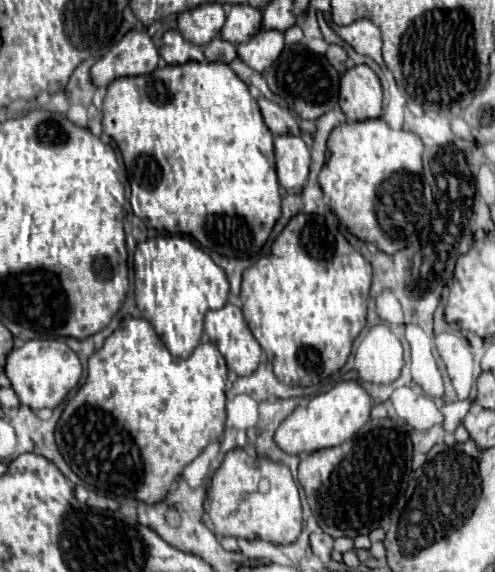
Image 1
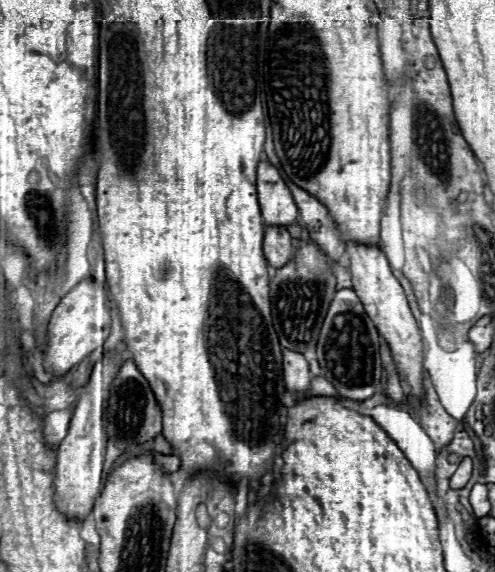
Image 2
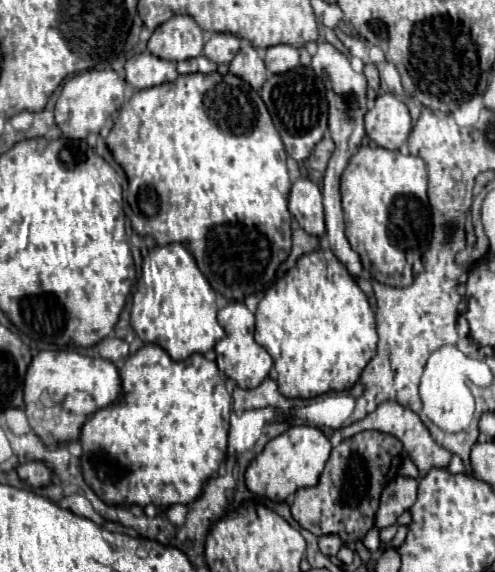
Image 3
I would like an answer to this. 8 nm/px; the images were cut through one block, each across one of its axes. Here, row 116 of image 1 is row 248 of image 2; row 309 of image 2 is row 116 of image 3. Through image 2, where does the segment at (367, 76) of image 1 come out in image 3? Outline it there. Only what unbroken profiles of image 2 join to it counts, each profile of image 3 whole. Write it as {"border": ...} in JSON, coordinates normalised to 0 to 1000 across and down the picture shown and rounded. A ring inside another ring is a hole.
{"border":[[[772,161],[756,175],[756,185],[739,196],[735,224],[756,252],[804,262],[832,227],[832,210],[812,175],[788,161]]]}

